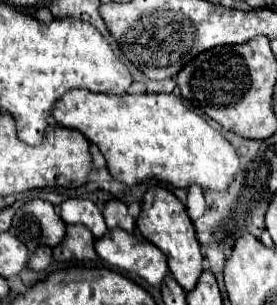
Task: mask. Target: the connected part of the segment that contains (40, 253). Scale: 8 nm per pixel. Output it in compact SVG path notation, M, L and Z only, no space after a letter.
M39 246L39 248L35 250L35 254L31 254L31 256L29 256L27 266L29 266L31 270L35 270L35 272L43 272L43 270L47 270L47 268L49 268L49 264L51 264L51 262L53 262L51 248L47 248L47 246Z

